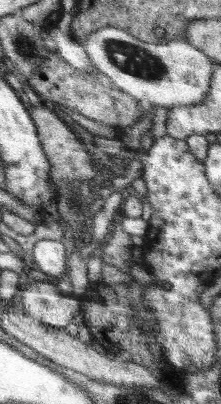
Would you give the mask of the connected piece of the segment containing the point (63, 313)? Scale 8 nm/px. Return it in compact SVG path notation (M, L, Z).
M33 281L21 290L23 311L42 324L65 328L82 310L82 299L61 292L50 282Z

